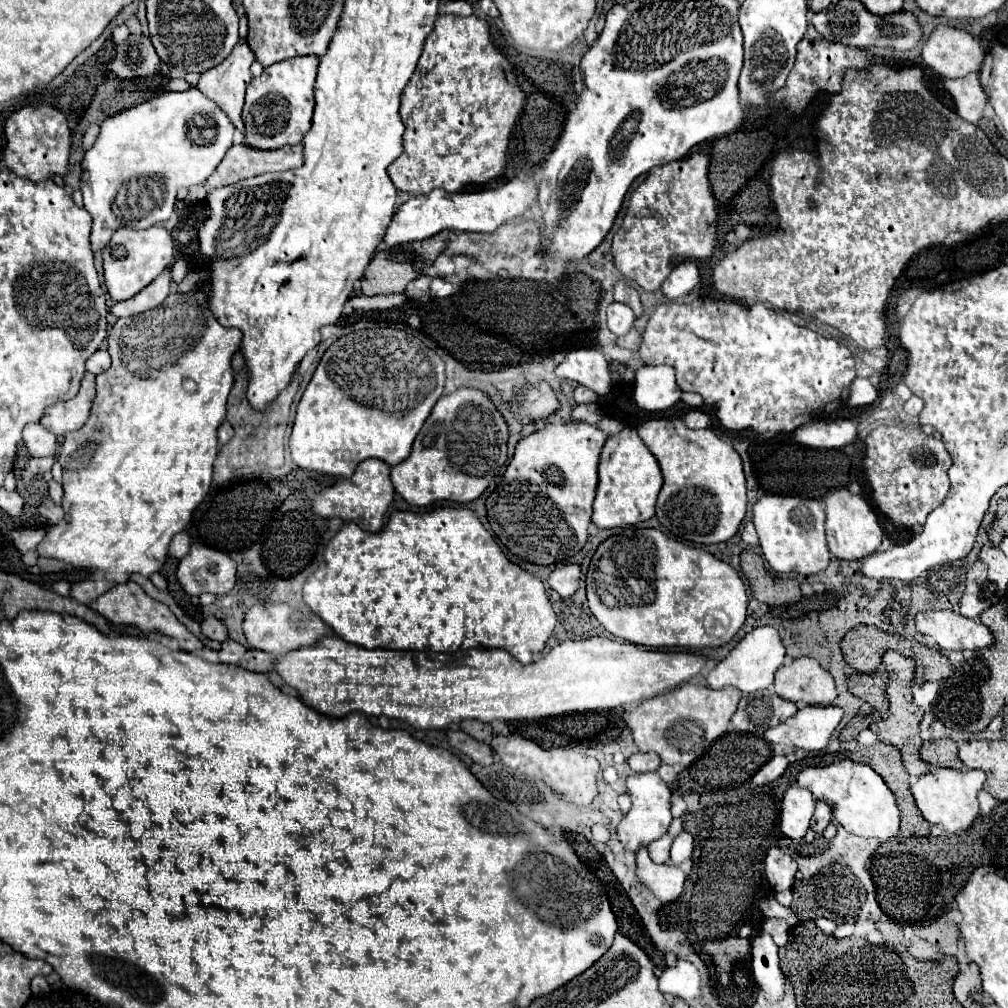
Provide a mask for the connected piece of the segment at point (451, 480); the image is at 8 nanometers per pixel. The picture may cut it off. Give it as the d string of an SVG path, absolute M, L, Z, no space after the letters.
M458 388L442 396L414 440L410 456L392 468L394 490L410 506L430 506L440 500L468 504L476 500L498 470L506 466L508 426L488 396L474 388Z

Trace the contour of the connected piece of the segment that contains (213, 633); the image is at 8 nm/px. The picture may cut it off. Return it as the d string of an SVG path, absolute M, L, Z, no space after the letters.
M208 616L204 622L202 622L202 636L208 638L208 640L216 640L216 642L224 642L226 640L226 628L224 624L214 618L214 616Z

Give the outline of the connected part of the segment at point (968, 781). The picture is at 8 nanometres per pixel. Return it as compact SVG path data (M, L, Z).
M932 766L928 774L920 778L912 778L912 794L916 800L916 806L920 808L922 816L930 824L940 824L948 832L964 832L970 828L970 824L978 818L978 790L986 782L986 774L982 770L952 770L952 768L936 768Z

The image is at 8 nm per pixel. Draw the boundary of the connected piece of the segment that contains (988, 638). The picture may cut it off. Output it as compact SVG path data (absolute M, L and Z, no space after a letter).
M952 610L920 612L916 630L932 636L942 650L982 650L994 644L992 632L980 620L964 618Z

